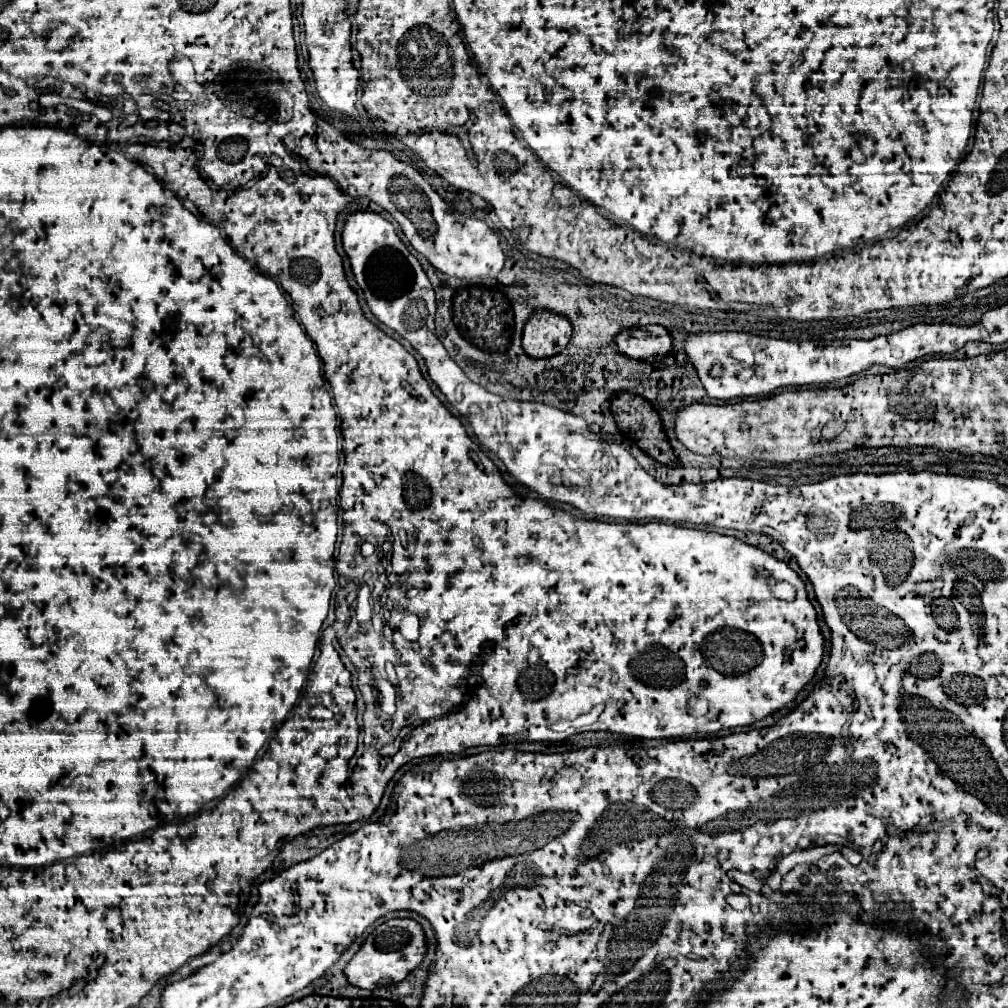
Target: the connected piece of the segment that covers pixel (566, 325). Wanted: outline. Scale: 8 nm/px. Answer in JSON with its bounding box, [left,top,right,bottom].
[522,311,572,359]

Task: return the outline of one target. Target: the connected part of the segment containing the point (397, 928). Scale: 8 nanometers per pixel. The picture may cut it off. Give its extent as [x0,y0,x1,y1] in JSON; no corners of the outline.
[344,919,426,989]

